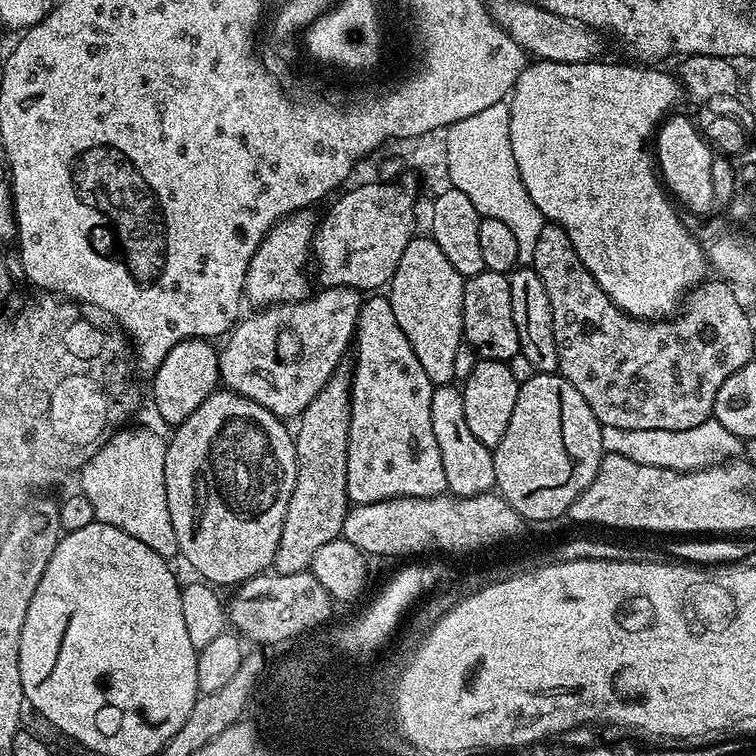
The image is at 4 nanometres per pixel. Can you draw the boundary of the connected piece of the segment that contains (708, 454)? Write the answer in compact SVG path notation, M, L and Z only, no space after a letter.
M709 418L690 430L625 430L616 426L602 426L602 444L605 453L616 453L643 465L676 471L696 471L712 464L735 459L743 453L743 441L730 434L715 418Z

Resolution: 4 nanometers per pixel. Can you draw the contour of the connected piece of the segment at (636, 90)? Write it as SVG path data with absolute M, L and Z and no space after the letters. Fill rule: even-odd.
M533 59L525 66L510 93L510 146L514 150L514 162L518 162L518 174L522 178L522 186L526 186L534 206L538 206L545 221L564 229L578 258L584 263L586 270L590 270L590 274L596 279L598 286L602 286L606 295L623 312L635 316L637 320L663 320L671 317L681 307L682 301L687 297L690 289L701 283L710 272L705 249L692 237L691 230L680 221L681 213L678 211L677 205L670 199L669 193L658 175L658 168L654 163L654 152L650 147L650 141L653 139L658 125L676 108L674 106L676 99L682 96L682 87L679 79L673 73L671 76L668 72L659 72L656 69L659 67L656 66L637 66L632 62L627 62L628 64L600 63L563 64L553 60Z

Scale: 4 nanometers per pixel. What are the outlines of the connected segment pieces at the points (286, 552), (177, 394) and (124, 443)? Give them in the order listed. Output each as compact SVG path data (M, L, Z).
M348 353L340 359L339 366L334 370L334 374L330 374L330 378L326 382L326 386L318 394L318 398L314 398L314 402L310 402L310 406L306 406L306 410L300 413L298 423L300 425L294 428L294 439L296 441L296 481L294 482L294 494L290 494L290 506L286 506L286 522L282 522L282 538L278 538L278 550L272 559L272 568L276 572L282 574L298 574L299 572L309 571L312 567L312 559L318 553L326 542L338 539L342 536L344 530L344 519L350 507L348 491L346 490L346 457L349 450L349 424L352 421L352 384L353 372L356 370L356 360L353 353Z
M195 336L189 340L178 342L158 366L158 370L151 373L152 400L156 403L156 412L169 426L186 422L210 394L217 391L220 379L220 354L217 345L211 339Z
M125 426L84 464L78 473L79 491L94 506L96 520L118 530L126 530L138 542L146 542L165 558L175 557L180 551L170 522L170 506L166 506L166 450L165 437L148 428Z

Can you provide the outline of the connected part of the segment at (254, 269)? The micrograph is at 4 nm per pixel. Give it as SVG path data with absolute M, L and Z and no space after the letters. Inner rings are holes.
M312 210L291 212L288 216L283 216L262 238L246 270L244 295L249 305L293 304L295 300L305 299L309 295L312 239L316 236L318 227L318 216L314 213Z

